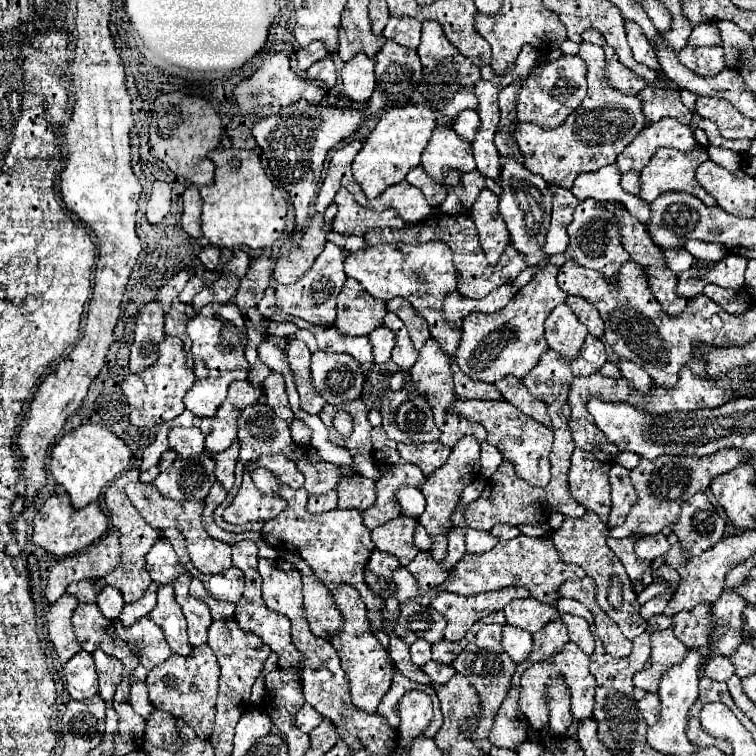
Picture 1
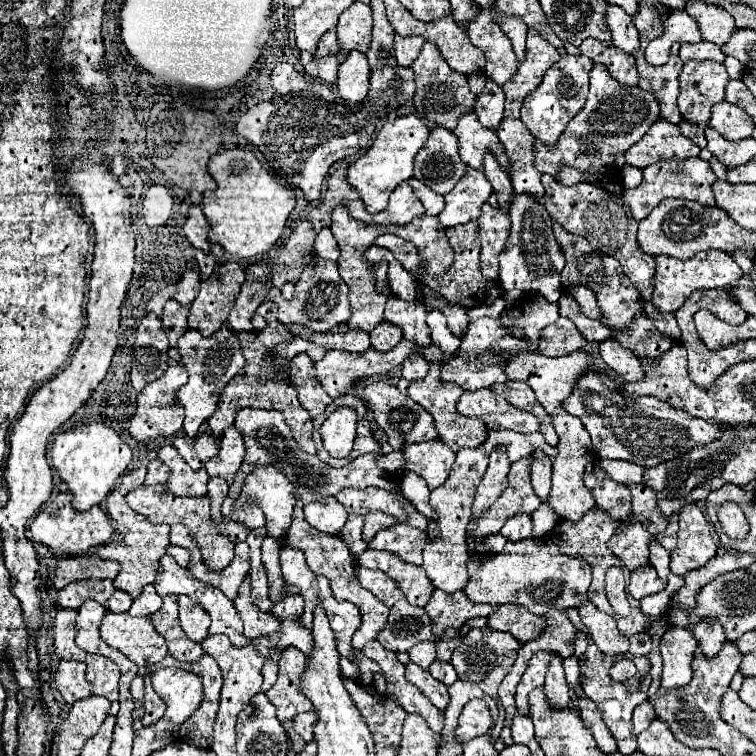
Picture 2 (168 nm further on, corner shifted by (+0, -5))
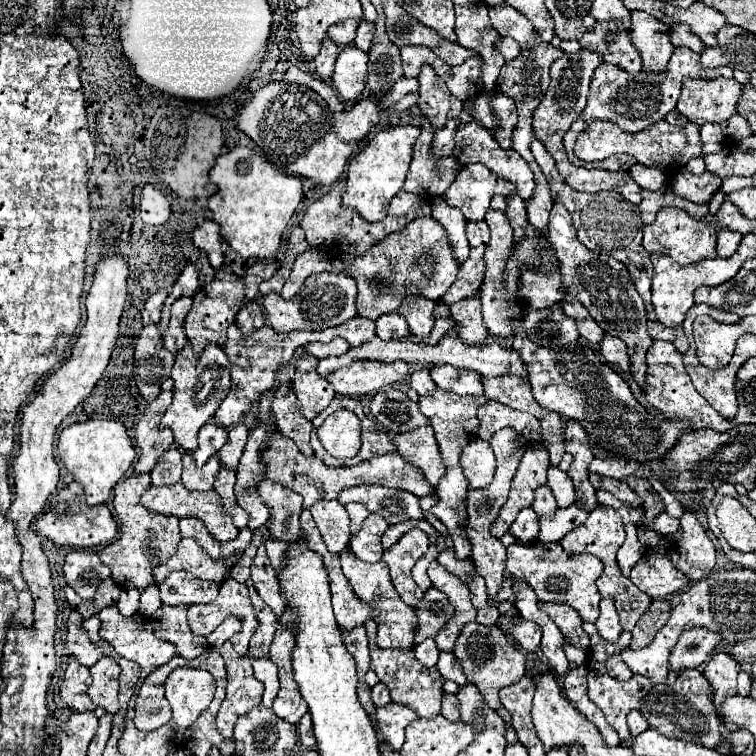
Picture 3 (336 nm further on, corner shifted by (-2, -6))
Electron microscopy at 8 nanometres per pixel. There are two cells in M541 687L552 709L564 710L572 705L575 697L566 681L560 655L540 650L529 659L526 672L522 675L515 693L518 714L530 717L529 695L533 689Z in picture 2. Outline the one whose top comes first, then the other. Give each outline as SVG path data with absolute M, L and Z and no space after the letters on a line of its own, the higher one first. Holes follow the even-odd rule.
M540 650L528 661L526 672L517 685L515 704L518 714L530 717L529 695L533 689L541 688L545 682L548 666L551 665L553 652Z
M555 654L548 666L545 682L542 686L546 701L552 709L564 710L570 708L572 692L565 678L565 671L561 665L561 656Z

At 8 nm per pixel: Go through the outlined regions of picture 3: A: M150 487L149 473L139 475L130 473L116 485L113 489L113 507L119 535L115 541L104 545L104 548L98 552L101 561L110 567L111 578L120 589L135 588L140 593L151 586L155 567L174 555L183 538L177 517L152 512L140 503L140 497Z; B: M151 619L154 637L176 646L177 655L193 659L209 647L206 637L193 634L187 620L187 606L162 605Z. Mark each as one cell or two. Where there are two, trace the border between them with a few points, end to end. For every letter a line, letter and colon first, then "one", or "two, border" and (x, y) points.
A: one
B: one

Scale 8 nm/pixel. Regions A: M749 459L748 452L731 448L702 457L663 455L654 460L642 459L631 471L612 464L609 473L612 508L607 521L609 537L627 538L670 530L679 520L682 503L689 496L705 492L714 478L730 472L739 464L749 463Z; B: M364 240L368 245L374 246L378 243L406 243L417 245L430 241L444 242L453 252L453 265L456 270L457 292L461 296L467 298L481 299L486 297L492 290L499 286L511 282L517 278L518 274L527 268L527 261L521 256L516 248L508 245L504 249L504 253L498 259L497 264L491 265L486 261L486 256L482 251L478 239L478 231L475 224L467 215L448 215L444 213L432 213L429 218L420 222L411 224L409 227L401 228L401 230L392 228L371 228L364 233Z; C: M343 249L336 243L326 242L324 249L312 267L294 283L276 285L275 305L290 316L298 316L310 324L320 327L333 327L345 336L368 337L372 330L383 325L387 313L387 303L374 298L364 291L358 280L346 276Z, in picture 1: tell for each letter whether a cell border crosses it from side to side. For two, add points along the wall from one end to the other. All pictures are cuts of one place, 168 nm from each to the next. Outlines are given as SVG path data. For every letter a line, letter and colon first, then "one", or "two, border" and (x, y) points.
A: two, border (630, 471), (630, 483), (635, 490), (637, 499), (629, 509), (623, 522), (609, 529)
B: one
C: two, border (347, 277), (336, 296), (336, 317), (332, 324), (333, 326)

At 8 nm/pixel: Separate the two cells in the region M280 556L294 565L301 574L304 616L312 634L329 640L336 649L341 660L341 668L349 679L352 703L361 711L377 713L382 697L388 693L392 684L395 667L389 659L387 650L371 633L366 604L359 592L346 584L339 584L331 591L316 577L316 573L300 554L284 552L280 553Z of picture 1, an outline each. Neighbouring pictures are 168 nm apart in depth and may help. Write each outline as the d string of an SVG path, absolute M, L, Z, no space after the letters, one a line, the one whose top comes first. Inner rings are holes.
M293 552L280 553L301 574L303 584L303 610L314 636L332 639L344 629L344 617L333 600L331 590L316 577L306 560Z
M339 584L333 587L331 594L344 617L344 629L341 629L340 633L329 641L336 649L341 660L341 668L349 679L349 695L351 695L352 703L361 711L377 713L382 697L388 693L392 684L395 667L389 659L387 650L371 633L366 604L362 601L359 592L352 586Z

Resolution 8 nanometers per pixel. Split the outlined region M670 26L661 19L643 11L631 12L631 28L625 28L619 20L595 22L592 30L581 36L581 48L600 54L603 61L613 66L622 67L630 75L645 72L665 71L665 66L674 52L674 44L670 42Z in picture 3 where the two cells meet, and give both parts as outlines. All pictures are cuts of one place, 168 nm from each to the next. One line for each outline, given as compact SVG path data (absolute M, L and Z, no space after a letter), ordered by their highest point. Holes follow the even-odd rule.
M643 11L631 12L632 42L639 50L645 72L665 71L675 49L670 42L670 30L670 26L654 15Z
M619 20L595 22L579 43L581 48L600 54L604 62L622 67L630 75L643 70L642 57L632 42L631 28L625 28Z

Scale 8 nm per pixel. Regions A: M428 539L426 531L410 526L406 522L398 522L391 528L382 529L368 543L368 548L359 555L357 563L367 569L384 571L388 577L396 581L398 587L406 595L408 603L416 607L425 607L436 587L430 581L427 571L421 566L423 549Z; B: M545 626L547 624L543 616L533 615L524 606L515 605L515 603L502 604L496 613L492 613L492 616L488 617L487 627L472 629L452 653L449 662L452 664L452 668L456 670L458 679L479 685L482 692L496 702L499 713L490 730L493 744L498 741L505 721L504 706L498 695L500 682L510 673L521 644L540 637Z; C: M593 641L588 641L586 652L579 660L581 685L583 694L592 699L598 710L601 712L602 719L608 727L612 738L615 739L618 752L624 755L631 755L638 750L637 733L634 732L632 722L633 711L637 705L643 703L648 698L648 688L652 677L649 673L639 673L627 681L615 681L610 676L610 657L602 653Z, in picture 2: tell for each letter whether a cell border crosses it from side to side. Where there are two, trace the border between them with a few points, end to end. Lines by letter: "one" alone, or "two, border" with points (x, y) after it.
A: two, border (368, 548), (387, 550), (406, 562), (420, 566)
B: two, border (488, 626), (497, 630), (508, 631), (520, 644)
C: one

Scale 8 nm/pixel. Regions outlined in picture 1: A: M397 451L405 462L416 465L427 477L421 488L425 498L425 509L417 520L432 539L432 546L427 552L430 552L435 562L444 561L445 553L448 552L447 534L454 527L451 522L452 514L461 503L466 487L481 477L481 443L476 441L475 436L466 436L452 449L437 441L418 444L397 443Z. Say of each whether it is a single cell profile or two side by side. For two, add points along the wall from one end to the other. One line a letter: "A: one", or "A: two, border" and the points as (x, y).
A: two, border (451, 449), (447, 455), (447, 460), (426, 476)

